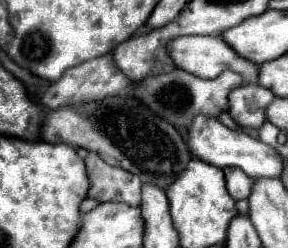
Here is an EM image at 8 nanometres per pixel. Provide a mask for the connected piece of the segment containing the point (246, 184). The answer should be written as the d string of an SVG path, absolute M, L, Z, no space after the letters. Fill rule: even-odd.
M225 168L223 172L225 172L227 192L231 194L233 200L241 200L241 198L247 198L251 194L253 180L247 178L247 174L243 174L243 170L239 170L239 168Z

